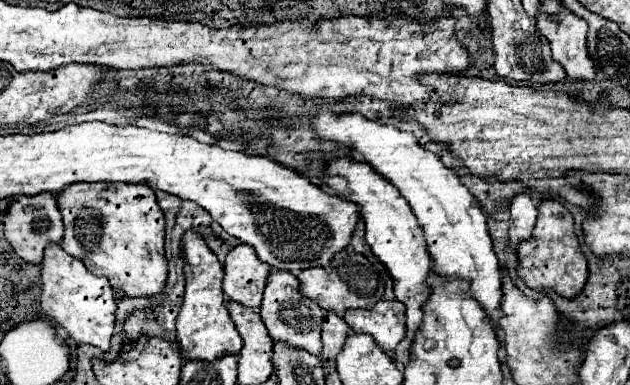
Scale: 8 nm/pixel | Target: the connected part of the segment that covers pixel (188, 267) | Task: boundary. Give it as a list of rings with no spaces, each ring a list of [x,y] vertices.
[[[195,231],[183,235],[183,257],[185,257],[185,299],[177,315],[177,339],[181,357],[185,361],[217,361],[225,355],[237,355],[243,341],[229,317],[225,307],[225,295],[221,291],[223,267],[215,253],[207,247],[203,237]]]

